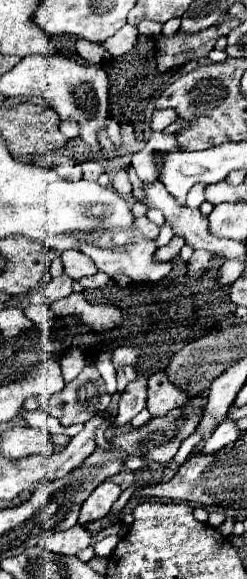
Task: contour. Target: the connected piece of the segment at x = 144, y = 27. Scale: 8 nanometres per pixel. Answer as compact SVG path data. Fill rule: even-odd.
M141 21L141 23L139 23L139 33L141 33L141 35L149 35L149 37L159 37L159 35L161 35L161 23Z

